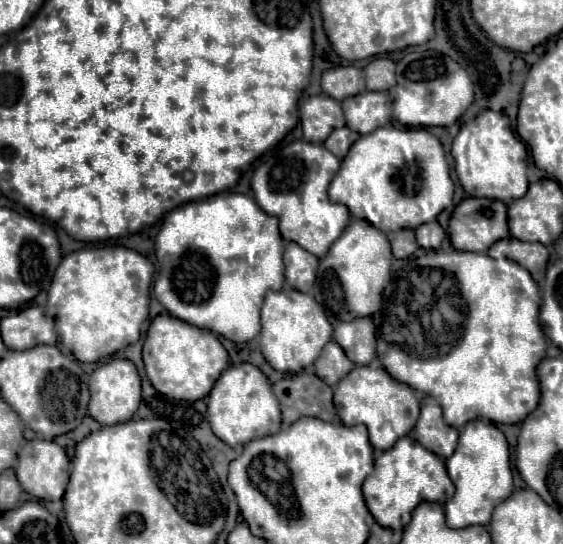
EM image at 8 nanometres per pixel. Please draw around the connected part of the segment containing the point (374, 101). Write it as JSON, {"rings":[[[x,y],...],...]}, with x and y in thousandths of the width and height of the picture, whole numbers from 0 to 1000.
{"rings":[[[641,169],[606,188],[613,224],[627,243],[655,246],[694,221],[694,180],[687,169]]]}

